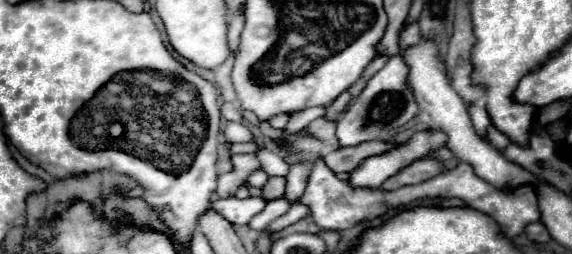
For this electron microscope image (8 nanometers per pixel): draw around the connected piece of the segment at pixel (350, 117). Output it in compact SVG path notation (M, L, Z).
M400 55L390 57L388 63L368 81L356 103L338 121L336 139L340 147L354 147L372 139L384 139L390 131L404 127L416 117L418 105L408 89L406 77L408 77L408 67L404 65L402 57Z

